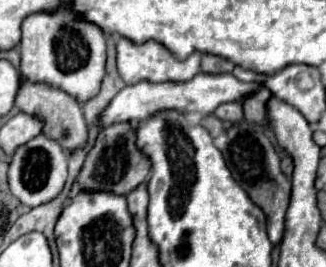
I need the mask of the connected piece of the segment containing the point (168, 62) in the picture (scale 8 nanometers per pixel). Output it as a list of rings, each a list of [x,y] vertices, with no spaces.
[[[120,37],[118,45],[116,45],[116,51],[118,51],[118,73],[128,85],[134,85],[138,81],[152,81],[152,83],[188,81],[200,71],[200,55],[202,55],[200,51],[196,51],[188,59],[180,61],[158,41],[146,41],[146,43],[136,45],[134,41],[128,41],[126,37]]]

